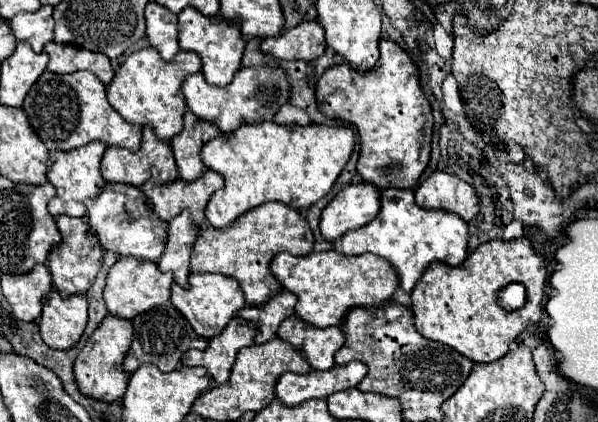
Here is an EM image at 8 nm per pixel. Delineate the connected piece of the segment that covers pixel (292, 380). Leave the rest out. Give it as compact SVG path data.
M358 360L330 370L312 370L308 374L286 372L276 384L276 398L286 406L296 406L310 398L328 398L334 392L358 386L366 372L366 364Z

